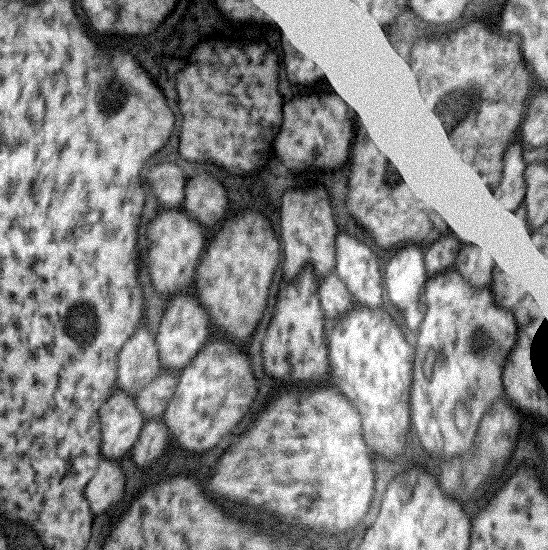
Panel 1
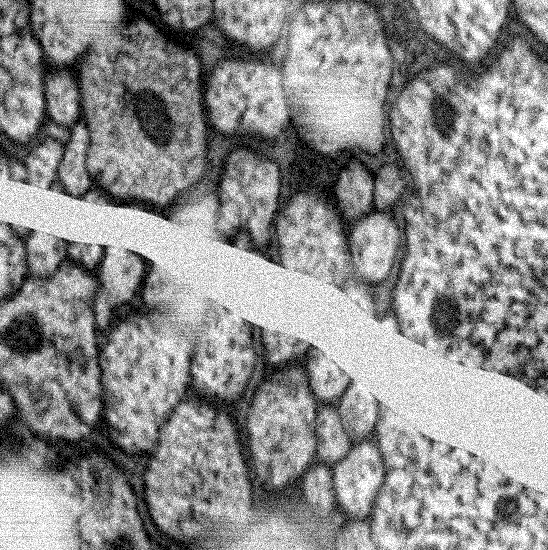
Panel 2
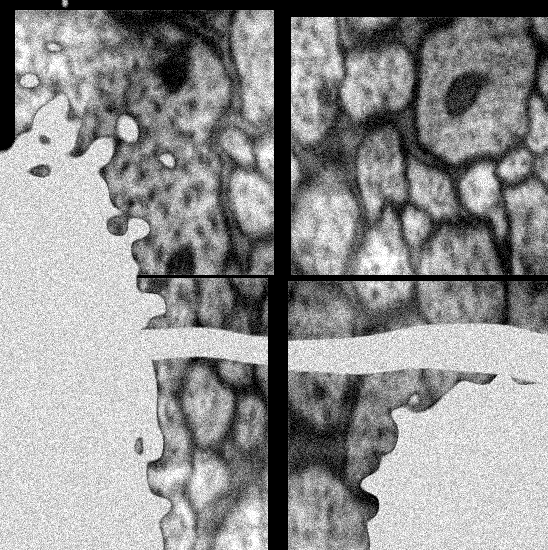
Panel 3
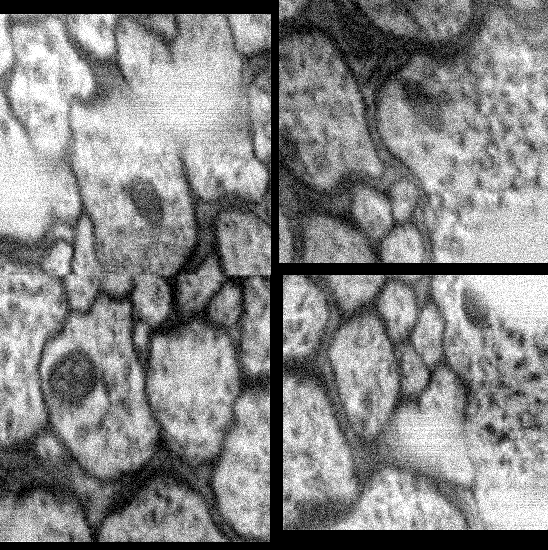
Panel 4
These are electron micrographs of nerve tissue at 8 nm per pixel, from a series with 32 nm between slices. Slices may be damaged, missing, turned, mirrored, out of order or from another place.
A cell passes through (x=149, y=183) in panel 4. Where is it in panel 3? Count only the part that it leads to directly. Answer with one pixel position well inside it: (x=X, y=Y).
(x=476, y=74)

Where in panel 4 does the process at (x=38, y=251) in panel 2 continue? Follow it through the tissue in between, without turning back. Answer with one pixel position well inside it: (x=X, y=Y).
(x=82, y=283)

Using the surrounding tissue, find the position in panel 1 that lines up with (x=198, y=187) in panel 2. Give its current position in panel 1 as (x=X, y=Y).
(x=354, y=223)

